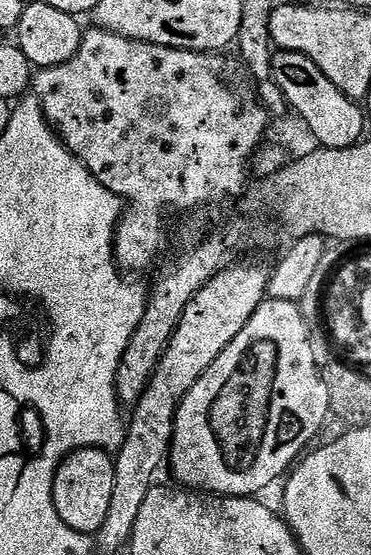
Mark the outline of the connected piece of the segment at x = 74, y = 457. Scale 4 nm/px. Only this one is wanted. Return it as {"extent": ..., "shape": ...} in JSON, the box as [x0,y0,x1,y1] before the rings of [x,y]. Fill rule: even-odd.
{"extent":[53,450,115,536],"shape":[[[74,450],[60,464],[53,480],[53,504],[57,508],[57,516],[71,530],[88,536],[98,535],[105,524],[105,516],[109,512],[109,503],[113,501],[113,480],[115,479],[115,459],[106,450]]]}

